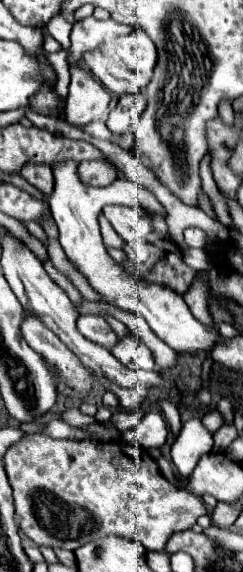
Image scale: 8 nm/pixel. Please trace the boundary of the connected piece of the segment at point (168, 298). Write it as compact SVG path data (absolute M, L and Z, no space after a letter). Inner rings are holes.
M74 160L54 164L52 170L54 170L54 192L50 196L50 208L52 208L52 216L54 216L54 222L56 222L58 232L60 232L58 240L64 248L68 260L78 266L78 270L88 278L92 288L100 296L104 296L104 300L108 304L114 304L122 310L136 312L142 318L146 318L146 322L150 324L154 334L158 338L162 338L172 350L188 352L188 354L210 352L220 342L220 338L222 338L220 332L212 326L198 322L192 316L192 312L188 310L184 298L174 294L172 290L156 286L156 284L144 284L144 288L142 288L138 280L132 280L132 276L128 272L120 270L120 266L110 258L110 254L106 252L106 246L102 242L100 228L98 228L98 214L108 204L142 206L148 212L160 214L162 218L166 218L166 210L154 198L154 194L148 192L146 188L142 188L140 184L124 178L124 176L118 178L116 182L112 182L110 186L104 186L104 188L84 186L78 178L78 162L74 162Z

